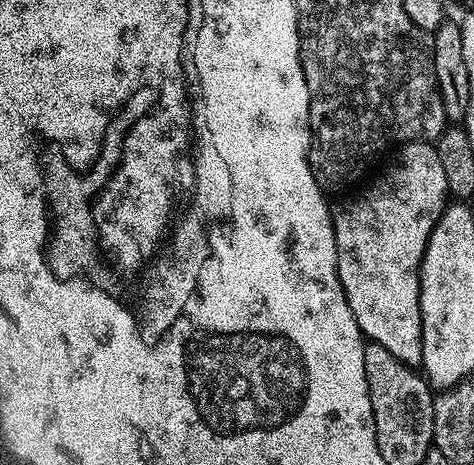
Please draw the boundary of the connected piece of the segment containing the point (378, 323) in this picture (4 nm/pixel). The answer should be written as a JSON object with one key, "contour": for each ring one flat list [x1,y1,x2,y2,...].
{"contour":[[407,142,398,150,401,151,393,167,378,182,371,183,362,194,355,195,341,211,333,214,333,231,337,275,362,335,370,342,383,344,383,348,403,364,417,368,423,356,421,261,431,232,446,208,449,189,433,142]]}

